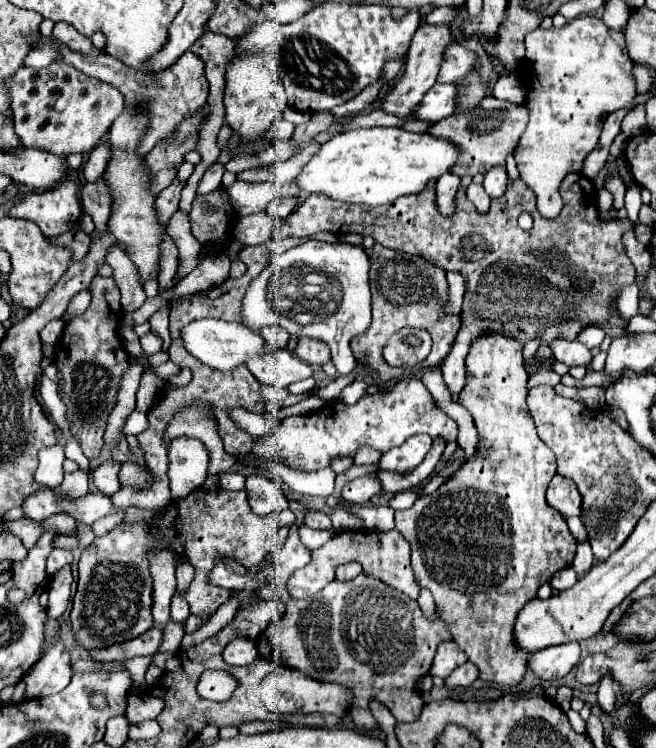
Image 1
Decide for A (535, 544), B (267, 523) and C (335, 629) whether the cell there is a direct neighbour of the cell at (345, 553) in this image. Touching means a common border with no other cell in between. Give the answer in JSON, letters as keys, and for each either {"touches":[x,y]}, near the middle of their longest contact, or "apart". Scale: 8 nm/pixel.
{"A":{"touches":[410,555]},"B":"apart","C":{"touches":[388,586]}}

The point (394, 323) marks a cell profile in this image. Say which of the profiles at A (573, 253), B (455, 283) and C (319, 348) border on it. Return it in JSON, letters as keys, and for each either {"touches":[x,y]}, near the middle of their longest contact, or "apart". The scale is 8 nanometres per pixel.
{"A":{"touches":[412,254]},"B":{"touches":[449,298]},"C":"apart"}

